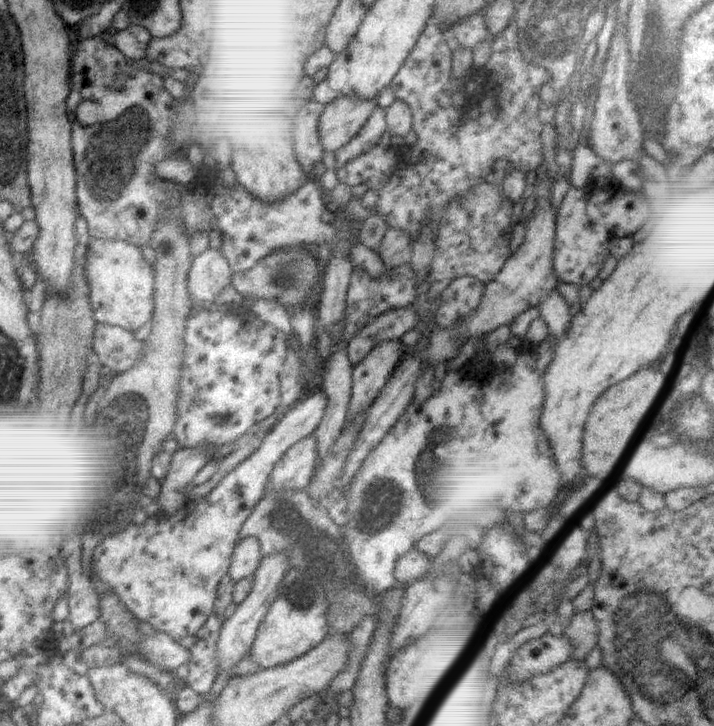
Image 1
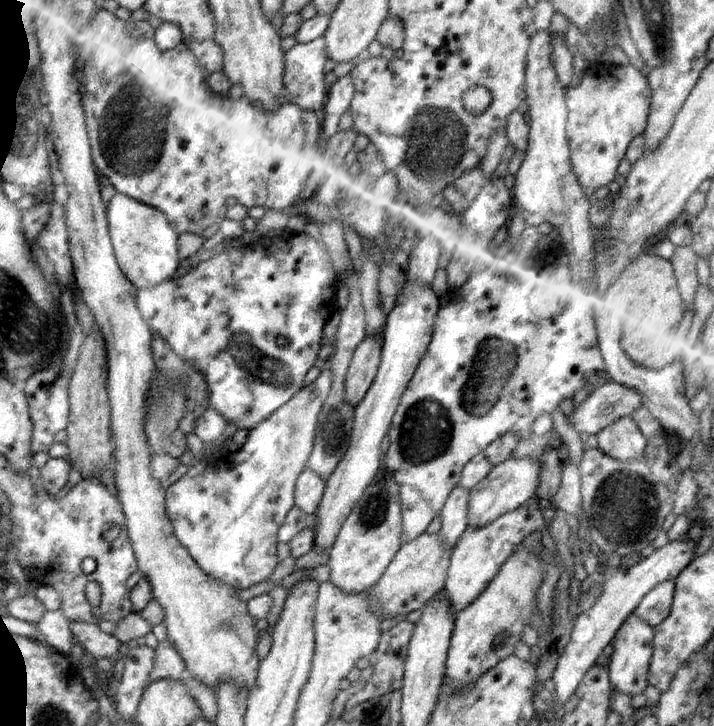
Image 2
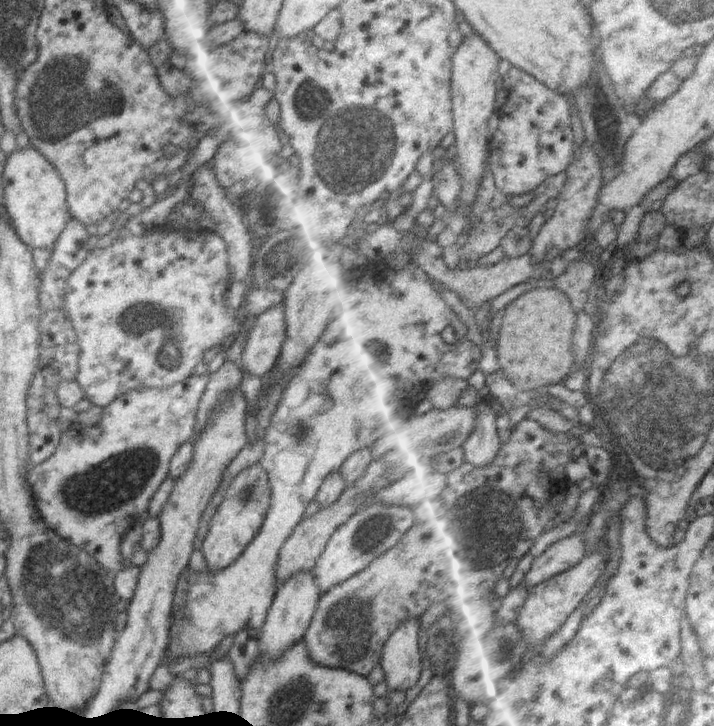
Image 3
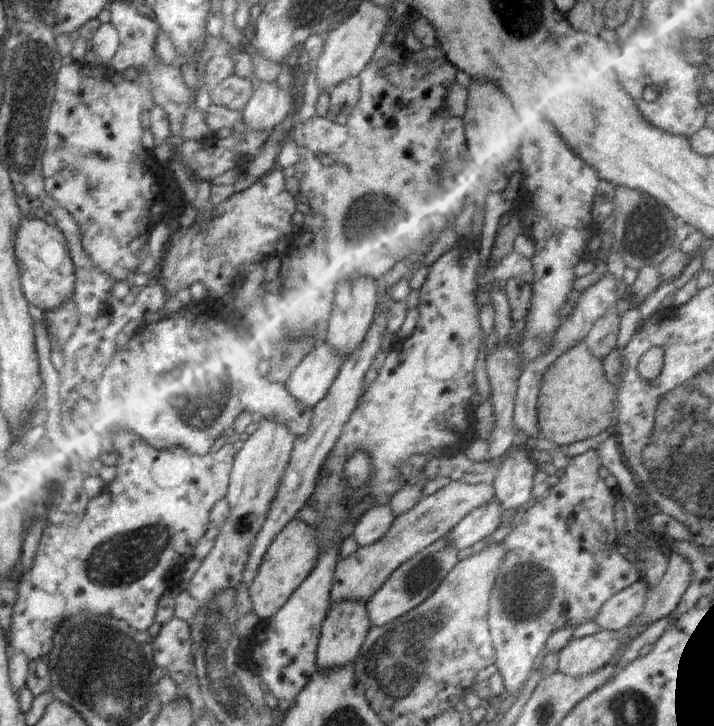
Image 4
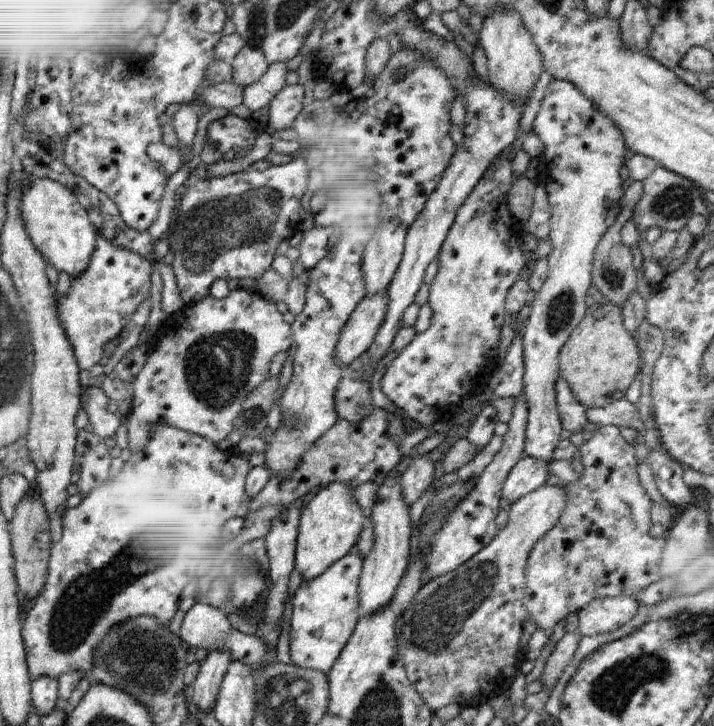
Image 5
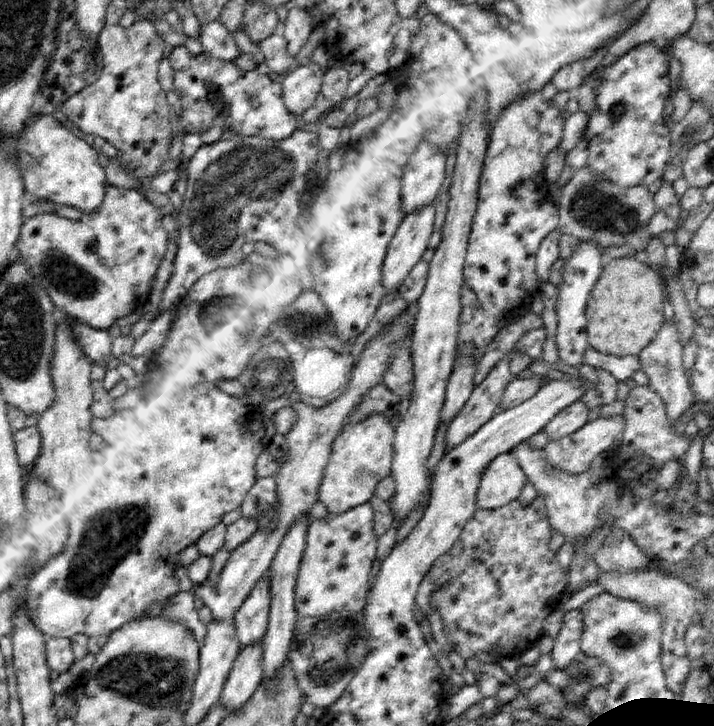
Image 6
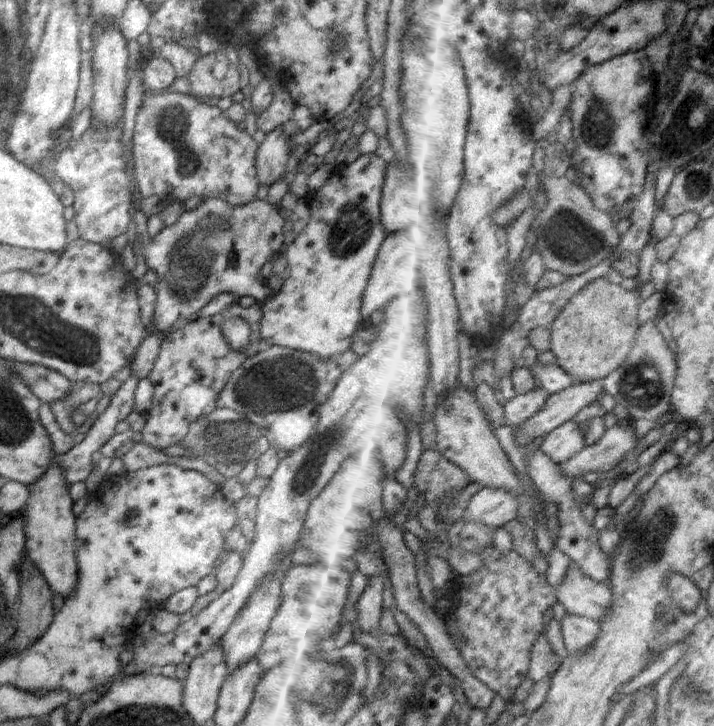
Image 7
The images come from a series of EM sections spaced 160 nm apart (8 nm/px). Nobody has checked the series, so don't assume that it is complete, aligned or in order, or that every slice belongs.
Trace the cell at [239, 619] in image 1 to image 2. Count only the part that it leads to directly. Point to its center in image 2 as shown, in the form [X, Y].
[409, 327]

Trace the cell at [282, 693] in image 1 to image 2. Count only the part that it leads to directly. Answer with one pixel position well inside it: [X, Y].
[420, 570]

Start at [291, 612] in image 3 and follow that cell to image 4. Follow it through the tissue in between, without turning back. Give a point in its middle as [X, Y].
[348, 623]

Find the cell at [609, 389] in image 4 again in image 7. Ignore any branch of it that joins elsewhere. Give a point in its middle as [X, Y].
[590, 339]

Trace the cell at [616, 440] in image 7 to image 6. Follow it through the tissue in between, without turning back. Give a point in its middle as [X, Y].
[574, 453]

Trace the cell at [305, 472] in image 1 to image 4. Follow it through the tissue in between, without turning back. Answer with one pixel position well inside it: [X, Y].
[310, 383]

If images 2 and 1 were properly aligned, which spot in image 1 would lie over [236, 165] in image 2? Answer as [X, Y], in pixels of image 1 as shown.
[213, 212]

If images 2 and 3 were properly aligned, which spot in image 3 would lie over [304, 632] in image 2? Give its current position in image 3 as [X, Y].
[155, 619]

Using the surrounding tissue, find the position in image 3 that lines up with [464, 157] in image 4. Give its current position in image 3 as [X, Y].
[443, 81]

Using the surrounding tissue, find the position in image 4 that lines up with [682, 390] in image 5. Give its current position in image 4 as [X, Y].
[655, 423]

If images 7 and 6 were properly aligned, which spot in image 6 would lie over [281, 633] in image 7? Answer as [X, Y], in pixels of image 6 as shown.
[302, 574]

